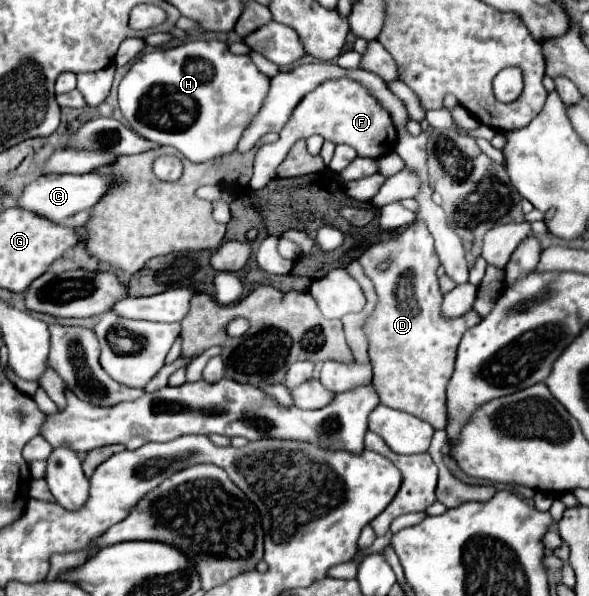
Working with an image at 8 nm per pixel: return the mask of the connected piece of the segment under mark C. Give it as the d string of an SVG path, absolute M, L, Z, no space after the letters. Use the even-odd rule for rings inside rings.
M45 174L25 186L21 196L17 198L17 208L31 210L33 214L43 214L43 218L51 218L51 222L63 222L75 212L89 210L93 208L99 198L111 188L111 184L119 178L109 178L109 176L99 176L99 174Z

